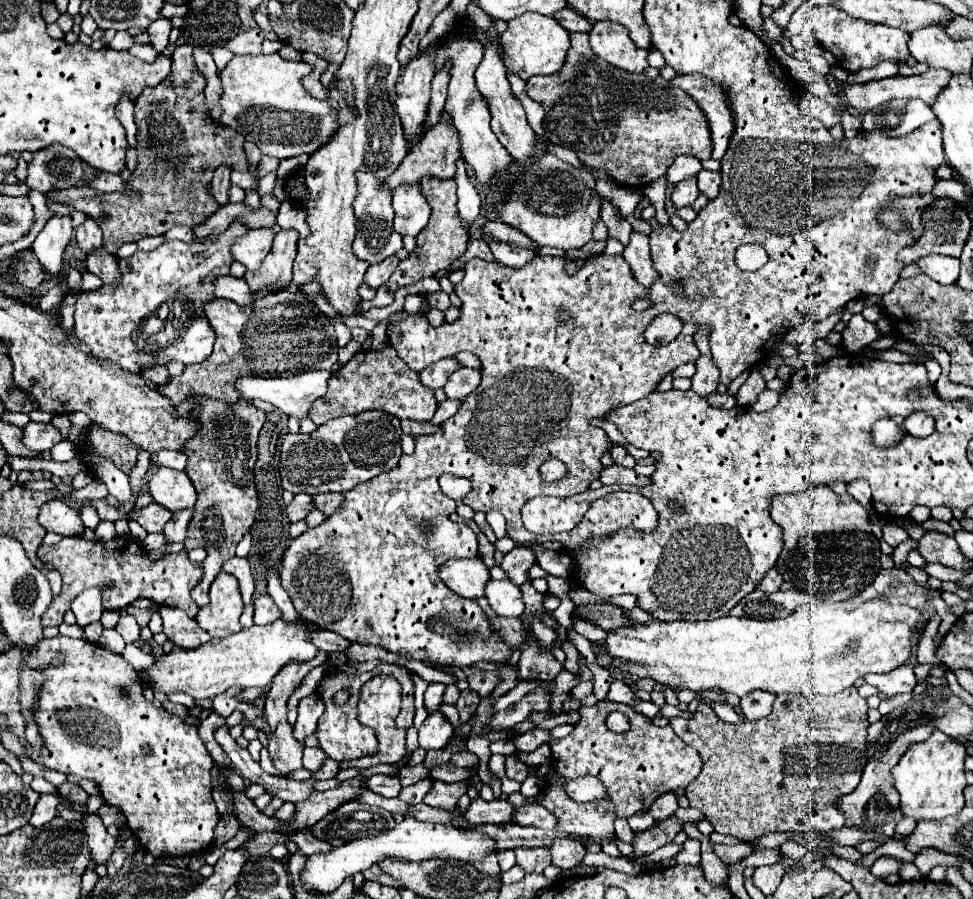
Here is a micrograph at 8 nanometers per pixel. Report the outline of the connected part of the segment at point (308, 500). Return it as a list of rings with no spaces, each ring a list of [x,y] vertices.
[[[297,494],[293,498],[293,502],[287,506],[287,514],[289,514],[291,522],[307,518],[307,514],[311,510],[315,510],[315,504],[313,504],[313,496],[309,496],[309,494]]]

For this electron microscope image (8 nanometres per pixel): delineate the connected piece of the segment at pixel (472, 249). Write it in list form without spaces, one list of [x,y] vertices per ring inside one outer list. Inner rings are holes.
[[[471,240],[465,254],[449,268],[449,270],[455,270],[455,268],[463,268],[471,258],[483,258],[483,260],[495,260],[493,254],[491,254],[491,248],[485,240]]]

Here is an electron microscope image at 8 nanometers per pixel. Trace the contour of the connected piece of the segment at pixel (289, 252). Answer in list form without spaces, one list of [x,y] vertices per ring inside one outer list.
[[[279,230],[273,238],[271,252],[263,260],[263,266],[257,271],[250,271],[244,275],[251,292],[273,288],[283,290],[291,282],[291,266],[297,254],[297,230]]]

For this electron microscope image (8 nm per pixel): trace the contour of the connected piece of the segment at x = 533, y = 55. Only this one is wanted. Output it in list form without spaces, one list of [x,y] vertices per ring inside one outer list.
[[[527,12],[507,22],[507,30],[501,34],[501,44],[505,48],[503,62],[507,70],[513,70],[517,76],[527,80],[537,74],[555,74],[565,66],[569,50],[569,32],[563,30],[551,16]]]

